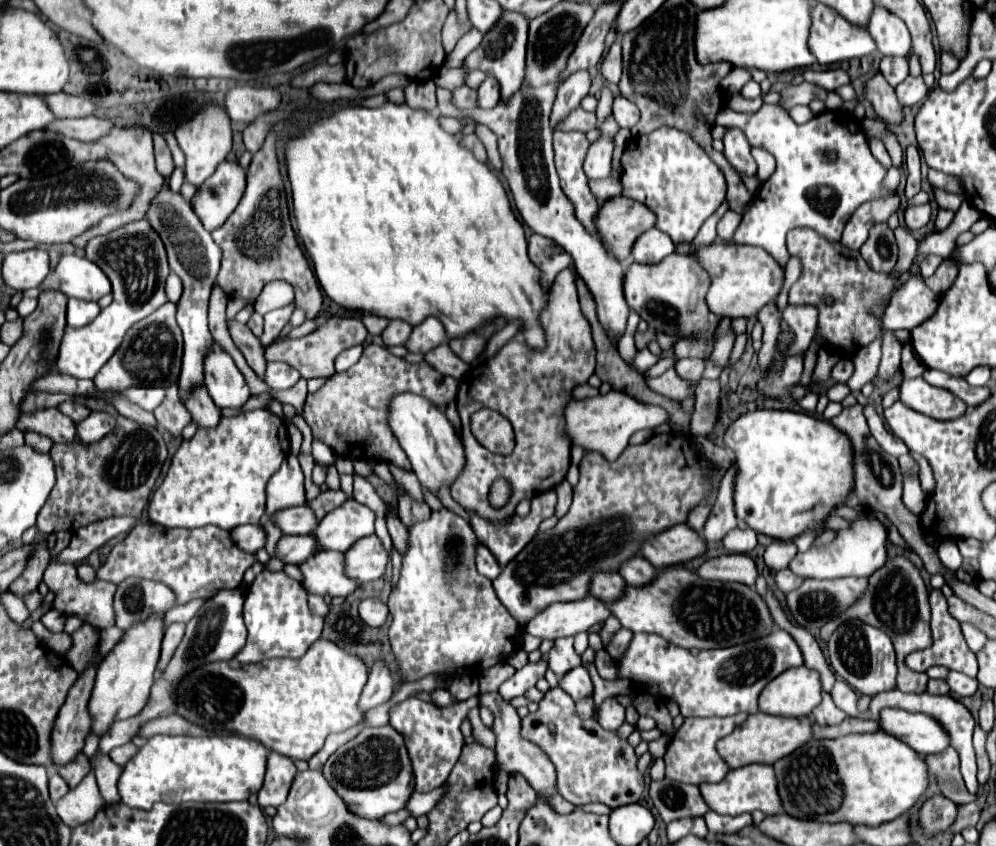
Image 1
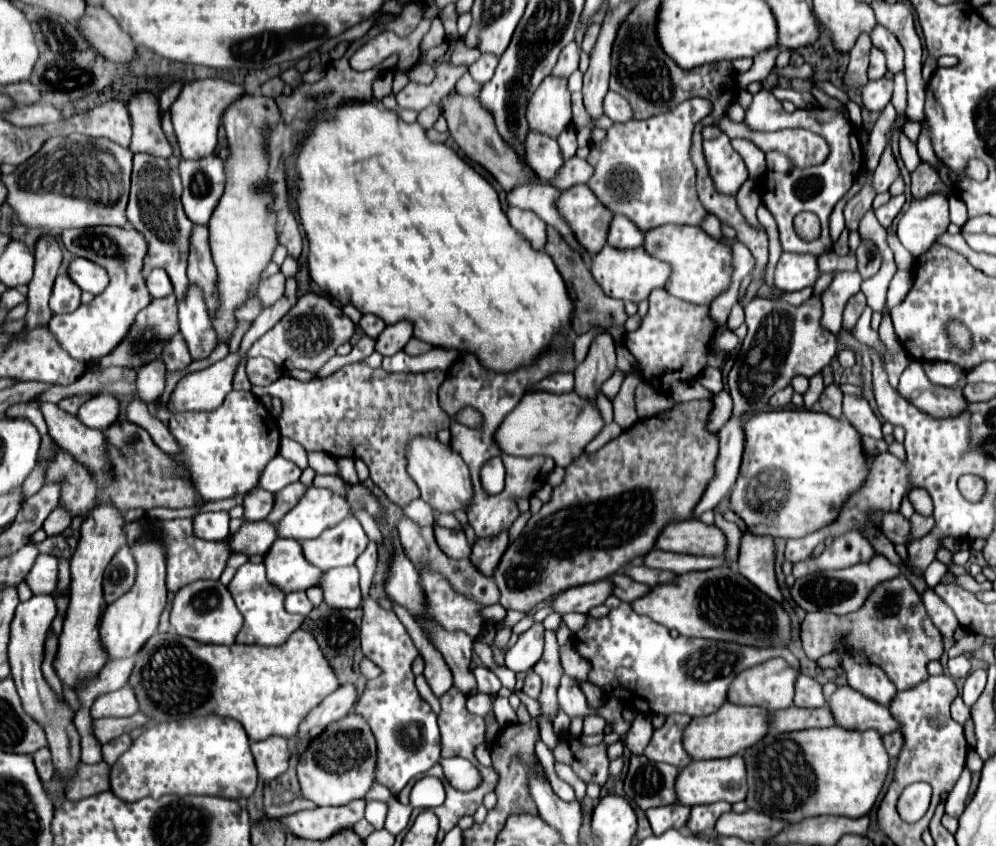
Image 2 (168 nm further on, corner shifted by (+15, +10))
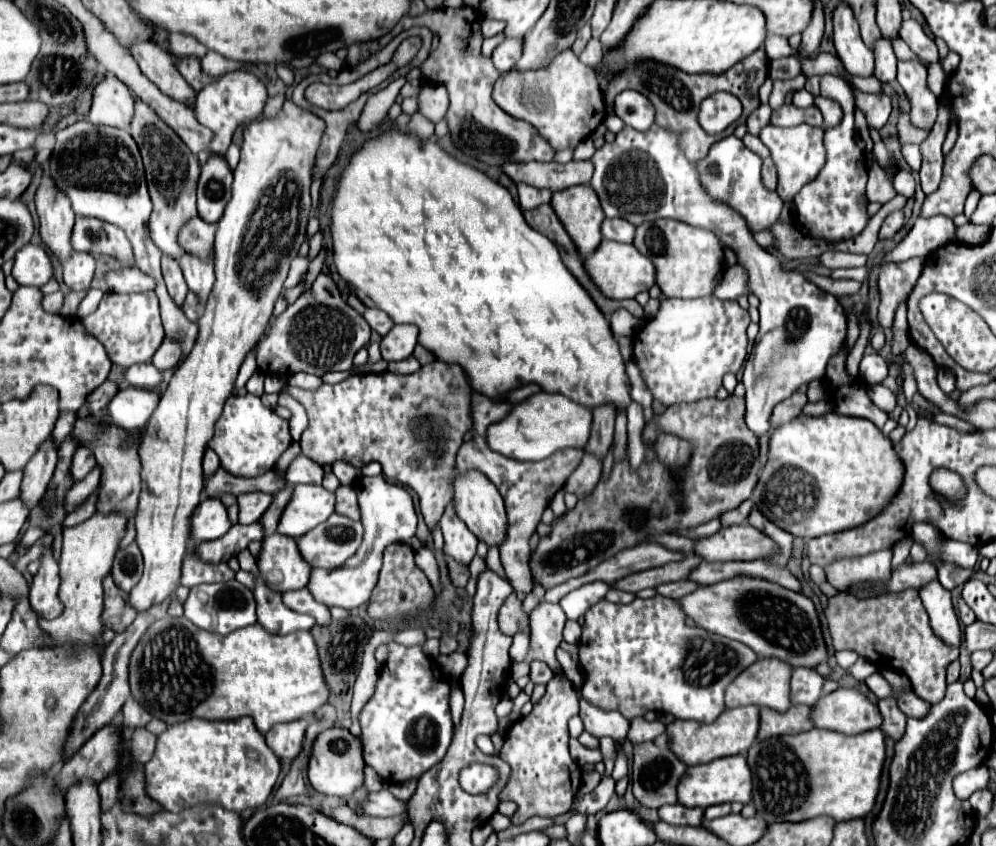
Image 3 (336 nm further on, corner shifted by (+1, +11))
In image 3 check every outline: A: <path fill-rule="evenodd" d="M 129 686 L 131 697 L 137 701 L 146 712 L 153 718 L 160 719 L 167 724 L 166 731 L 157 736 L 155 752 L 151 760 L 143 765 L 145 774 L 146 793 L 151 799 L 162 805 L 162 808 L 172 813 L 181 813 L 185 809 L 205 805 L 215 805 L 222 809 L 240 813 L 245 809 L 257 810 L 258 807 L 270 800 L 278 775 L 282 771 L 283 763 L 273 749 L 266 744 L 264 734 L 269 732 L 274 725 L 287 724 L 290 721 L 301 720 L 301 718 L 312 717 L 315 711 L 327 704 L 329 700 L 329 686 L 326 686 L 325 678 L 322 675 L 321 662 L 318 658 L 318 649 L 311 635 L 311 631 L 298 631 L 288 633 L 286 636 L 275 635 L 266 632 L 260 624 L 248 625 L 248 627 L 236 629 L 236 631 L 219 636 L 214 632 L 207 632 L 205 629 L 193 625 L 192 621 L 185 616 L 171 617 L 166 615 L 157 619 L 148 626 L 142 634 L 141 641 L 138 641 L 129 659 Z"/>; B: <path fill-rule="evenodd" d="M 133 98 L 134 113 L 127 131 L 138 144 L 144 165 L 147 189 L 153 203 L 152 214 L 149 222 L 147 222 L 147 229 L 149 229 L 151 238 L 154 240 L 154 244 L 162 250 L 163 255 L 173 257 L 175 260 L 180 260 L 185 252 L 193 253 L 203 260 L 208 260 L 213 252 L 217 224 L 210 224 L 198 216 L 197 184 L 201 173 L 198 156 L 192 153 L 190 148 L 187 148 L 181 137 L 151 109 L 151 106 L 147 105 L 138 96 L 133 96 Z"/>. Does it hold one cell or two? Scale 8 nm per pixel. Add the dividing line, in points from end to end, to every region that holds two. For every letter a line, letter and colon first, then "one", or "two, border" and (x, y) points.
A: two, border (167, 726), (190, 717), (231, 719), (247, 715), (253, 721), (255, 728), (263, 734)
B: two, border (197, 216), (192, 216), (177, 233), (177, 242), (185, 251)

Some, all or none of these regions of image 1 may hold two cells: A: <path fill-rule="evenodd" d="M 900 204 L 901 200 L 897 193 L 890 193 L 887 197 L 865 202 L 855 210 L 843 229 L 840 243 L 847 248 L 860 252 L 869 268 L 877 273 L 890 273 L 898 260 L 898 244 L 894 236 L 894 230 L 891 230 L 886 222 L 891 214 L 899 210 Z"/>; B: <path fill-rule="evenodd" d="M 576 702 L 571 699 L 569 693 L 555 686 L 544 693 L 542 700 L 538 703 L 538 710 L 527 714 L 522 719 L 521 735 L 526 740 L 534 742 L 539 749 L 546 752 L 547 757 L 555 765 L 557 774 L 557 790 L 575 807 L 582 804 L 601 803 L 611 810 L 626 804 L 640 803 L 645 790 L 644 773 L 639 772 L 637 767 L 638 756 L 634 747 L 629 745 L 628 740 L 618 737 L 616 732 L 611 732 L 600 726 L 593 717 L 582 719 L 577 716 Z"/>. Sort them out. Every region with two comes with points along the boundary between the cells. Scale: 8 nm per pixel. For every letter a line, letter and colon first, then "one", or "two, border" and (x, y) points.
A: two, border (885, 223), (883, 221), (875, 223), (868, 230), (867, 237), (858, 250)
B: one

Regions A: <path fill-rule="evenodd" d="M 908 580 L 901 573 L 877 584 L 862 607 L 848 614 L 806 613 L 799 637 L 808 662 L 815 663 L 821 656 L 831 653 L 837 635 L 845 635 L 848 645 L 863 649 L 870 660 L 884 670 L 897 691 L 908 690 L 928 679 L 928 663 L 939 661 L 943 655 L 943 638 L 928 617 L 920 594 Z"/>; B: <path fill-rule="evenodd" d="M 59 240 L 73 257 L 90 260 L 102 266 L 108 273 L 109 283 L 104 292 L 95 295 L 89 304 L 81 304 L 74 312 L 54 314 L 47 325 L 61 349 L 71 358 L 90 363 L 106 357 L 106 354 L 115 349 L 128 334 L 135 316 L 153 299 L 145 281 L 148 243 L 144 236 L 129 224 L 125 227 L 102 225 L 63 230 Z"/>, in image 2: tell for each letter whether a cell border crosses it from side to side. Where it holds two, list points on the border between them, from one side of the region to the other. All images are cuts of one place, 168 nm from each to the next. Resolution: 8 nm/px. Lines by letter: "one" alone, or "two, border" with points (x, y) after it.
A: one
B: one

